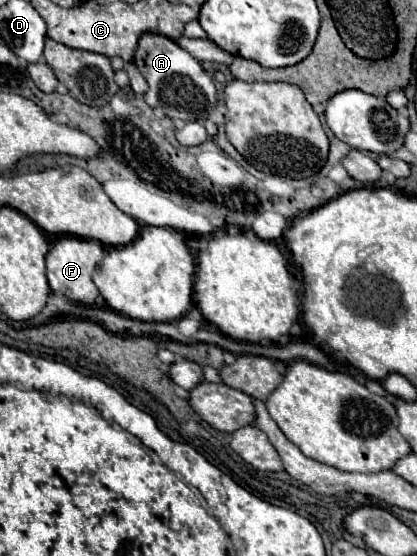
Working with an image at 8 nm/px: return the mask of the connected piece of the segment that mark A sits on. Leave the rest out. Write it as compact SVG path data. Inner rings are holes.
M154 32L142 34L138 40L134 64L150 86L144 94L144 102L150 108L162 106L168 118L200 122L206 120L210 112L216 108L218 92L214 86L214 78L202 68L202 64L194 56L180 48L172 38Z

